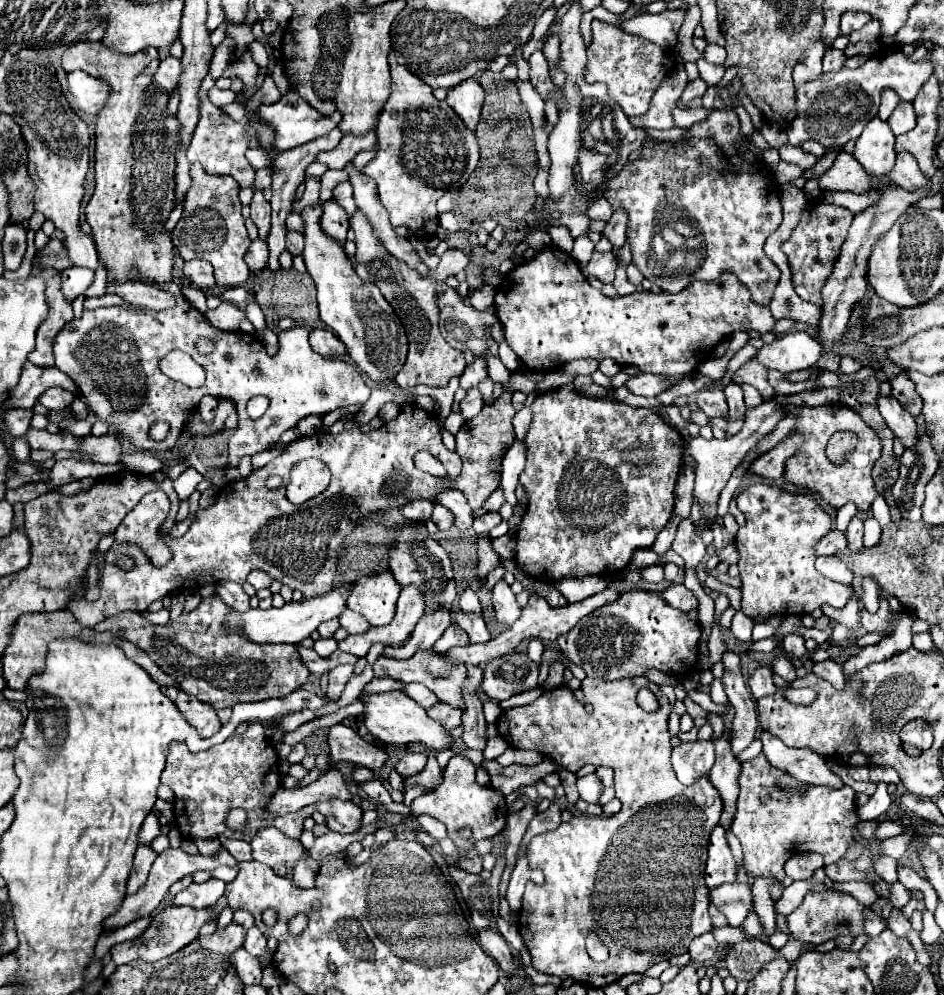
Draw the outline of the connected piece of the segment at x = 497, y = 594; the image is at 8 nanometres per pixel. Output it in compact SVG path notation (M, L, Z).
M503 580L493 586L493 610L497 622L503 626L513 626L513 622L521 616L521 606L515 602L515 594Z

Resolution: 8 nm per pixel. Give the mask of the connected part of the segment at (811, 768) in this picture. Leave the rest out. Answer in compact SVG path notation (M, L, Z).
M767 730L763 732L763 754L771 762L771 766L795 776L801 782L823 784L831 788L843 786L841 778L831 774L823 756L807 748L789 748Z

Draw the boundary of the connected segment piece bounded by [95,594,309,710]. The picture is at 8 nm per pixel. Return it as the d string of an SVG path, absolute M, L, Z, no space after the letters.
M217 594L203 598L193 612L181 614L179 620L167 622L165 626L151 624L139 612L123 612L99 622L95 628L109 630L117 638L129 640L145 650L165 674L177 678L179 688L203 702L213 704L217 710L231 708L241 702L283 698L307 682L309 670L295 648L277 648L273 644L259 646L241 638L239 634L223 632L223 618L215 610L229 610L229 606Z

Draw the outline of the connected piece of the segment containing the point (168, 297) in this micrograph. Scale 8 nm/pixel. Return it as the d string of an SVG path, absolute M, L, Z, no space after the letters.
M109 280L107 282L107 292L119 294L127 302L145 306L149 310L165 310L165 308L175 306L175 302L177 302L177 296L175 294L165 292L161 288L155 288L155 286L149 286L149 284L141 284L141 282L115 284L113 280Z

